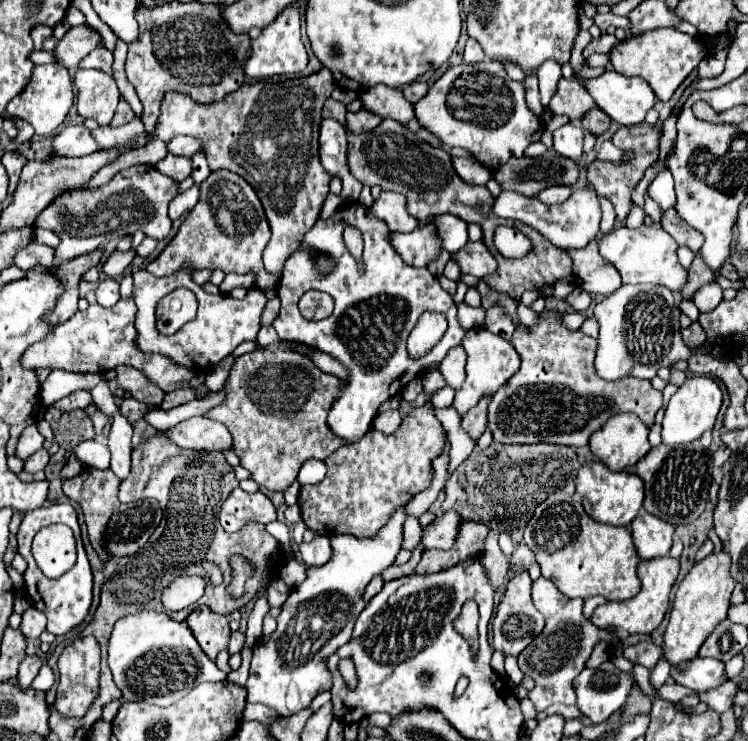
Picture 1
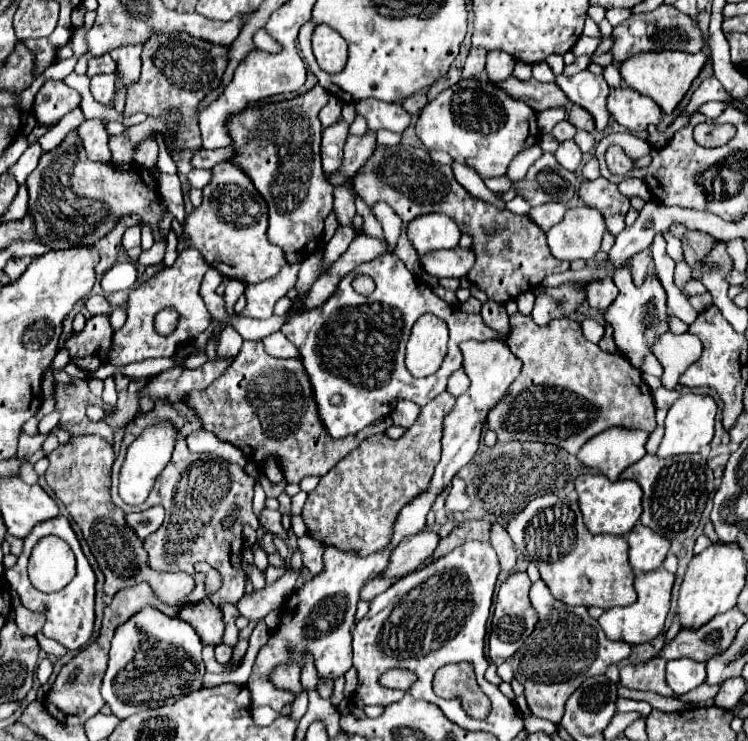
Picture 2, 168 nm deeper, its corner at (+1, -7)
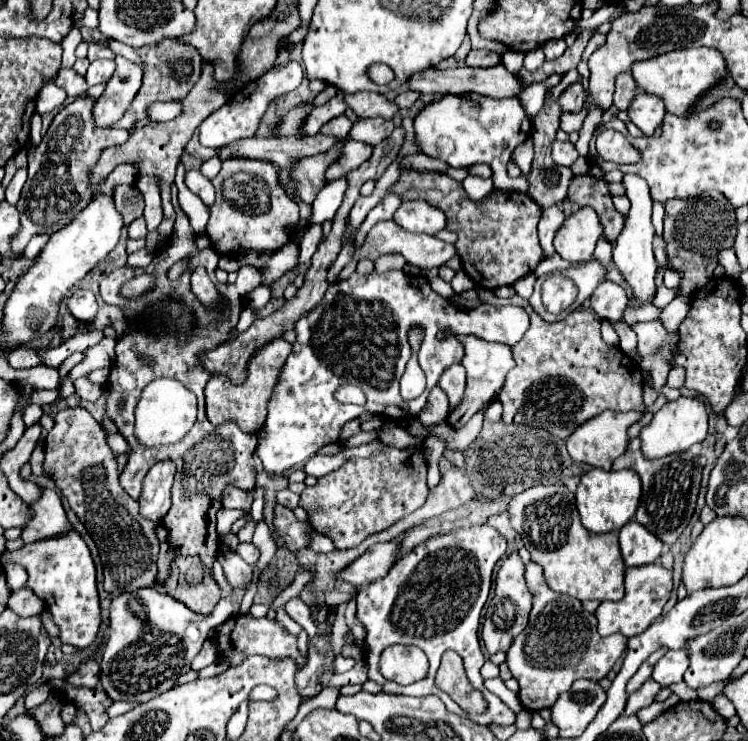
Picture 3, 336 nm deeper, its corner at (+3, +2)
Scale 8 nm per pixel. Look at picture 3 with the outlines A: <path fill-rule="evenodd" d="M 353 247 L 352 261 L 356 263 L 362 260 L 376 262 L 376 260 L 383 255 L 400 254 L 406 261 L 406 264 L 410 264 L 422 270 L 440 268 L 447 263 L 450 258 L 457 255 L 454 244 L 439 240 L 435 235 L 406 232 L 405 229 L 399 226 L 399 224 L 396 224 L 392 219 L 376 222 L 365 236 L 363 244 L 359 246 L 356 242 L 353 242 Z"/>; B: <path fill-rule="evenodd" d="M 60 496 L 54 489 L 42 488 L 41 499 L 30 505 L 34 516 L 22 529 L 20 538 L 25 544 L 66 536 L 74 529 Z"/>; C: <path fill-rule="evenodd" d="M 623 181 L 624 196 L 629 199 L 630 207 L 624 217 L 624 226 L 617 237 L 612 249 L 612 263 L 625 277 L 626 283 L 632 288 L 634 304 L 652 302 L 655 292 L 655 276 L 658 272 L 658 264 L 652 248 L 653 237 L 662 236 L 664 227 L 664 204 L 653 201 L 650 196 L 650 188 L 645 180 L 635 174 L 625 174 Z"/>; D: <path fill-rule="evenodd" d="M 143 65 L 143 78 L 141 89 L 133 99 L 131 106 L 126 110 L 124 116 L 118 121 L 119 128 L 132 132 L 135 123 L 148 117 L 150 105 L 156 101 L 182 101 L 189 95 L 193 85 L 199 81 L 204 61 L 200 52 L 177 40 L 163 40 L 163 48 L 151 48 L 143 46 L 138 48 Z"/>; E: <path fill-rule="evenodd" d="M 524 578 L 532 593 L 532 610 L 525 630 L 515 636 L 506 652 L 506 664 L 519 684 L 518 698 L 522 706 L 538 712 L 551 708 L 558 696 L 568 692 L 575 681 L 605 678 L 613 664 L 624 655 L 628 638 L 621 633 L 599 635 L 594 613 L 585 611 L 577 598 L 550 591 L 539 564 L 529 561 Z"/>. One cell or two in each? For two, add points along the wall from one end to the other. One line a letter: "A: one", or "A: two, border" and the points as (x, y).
A: one
B: one
C: two, border (654, 201), (651, 204), (651, 223), (656, 234)
D: one
E: one

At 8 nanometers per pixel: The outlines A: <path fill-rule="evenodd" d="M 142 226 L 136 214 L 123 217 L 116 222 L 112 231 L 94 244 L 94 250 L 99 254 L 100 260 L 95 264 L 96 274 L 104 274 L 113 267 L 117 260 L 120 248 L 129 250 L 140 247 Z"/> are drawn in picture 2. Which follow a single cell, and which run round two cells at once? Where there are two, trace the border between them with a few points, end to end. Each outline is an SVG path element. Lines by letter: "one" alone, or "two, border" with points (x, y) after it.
A: two, border (140, 225), (133, 224), (122, 233), (122, 246)

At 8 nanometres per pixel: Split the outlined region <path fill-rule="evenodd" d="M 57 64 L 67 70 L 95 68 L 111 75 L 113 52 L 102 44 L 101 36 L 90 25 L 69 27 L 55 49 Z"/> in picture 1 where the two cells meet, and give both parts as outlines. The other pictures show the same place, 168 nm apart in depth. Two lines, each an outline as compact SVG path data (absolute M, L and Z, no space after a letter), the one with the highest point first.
M90 25L69 27L55 49L57 64L67 70L79 68L80 61L102 44L101 36Z
M101 44L100 47L92 50L91 54L88 54L87 57L80 61L79 68L95 68L97 70L101 70L102 72L107 72L108 75L111 75L113 61L113 52L106 49L105 46Z

